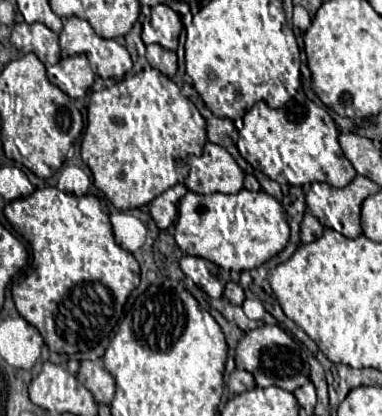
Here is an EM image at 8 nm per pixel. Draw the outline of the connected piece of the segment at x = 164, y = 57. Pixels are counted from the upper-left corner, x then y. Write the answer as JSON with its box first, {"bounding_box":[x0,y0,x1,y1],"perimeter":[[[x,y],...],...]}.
{"bounding_box":[147,45,177,77],"perimeter":[[[147,45],[147,61],[165,77],[173,77],[177,71],[177,55],[161,45]]]}

